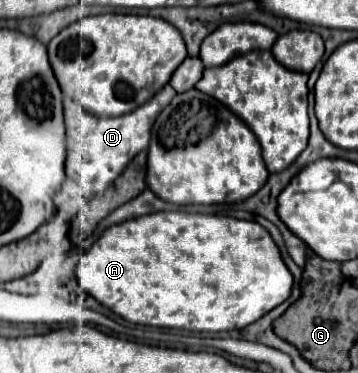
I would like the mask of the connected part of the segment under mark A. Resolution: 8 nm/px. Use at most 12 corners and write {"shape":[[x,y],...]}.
{"shape":[[159,211],[77,265],[129,323],[243,329],[293,285],[261,225]]}

